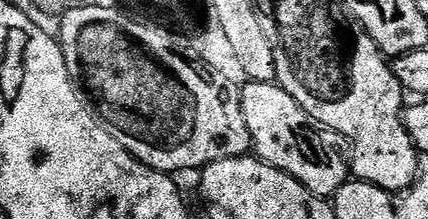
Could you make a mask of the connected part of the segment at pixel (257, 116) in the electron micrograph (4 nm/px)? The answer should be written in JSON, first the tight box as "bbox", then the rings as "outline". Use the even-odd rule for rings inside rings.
{"bbox":[241,80,351,199],"outline":[[[250,80],[241,89],[243,119],[247,119],[247,131],[251,131],[252,152],[271,167],[282,169],[291,175],[307,191],[316,197],[332,199],[345,182],[350,180],[351,165],[341,154],[341,149],[332,141],[330,130],[309,117],[293,96],[280,85]],[[330,137],[330,138],[329,138]]]}

